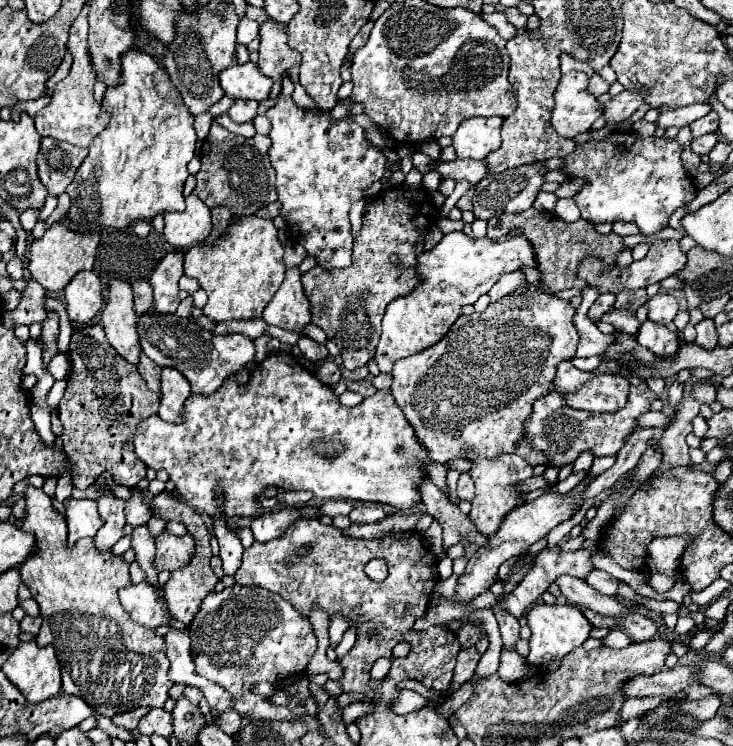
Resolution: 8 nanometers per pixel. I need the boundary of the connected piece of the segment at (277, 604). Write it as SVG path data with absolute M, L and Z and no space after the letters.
M230 586L222 592L210 592L186 632L192 640L196 674L220 684L232 700L248 694L254 688L252 682L282 682L304 672L316 652L310 622L296 614L280 594L256 586Z

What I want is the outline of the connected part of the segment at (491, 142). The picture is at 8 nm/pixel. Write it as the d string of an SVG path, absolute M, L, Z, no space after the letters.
M466 118L454 134L454 150L458 158L484 160L488 152L500 146L502 118Z

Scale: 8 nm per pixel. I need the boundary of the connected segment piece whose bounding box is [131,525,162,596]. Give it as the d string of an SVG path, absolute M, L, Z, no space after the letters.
M147 525L135 528L131 539L131 547L136 553L136 562L142 564L140 568L142 568L144 574L146 574L146 582L152 584L152 588L162 596L162 588L160 588L160 584L158 584L158 572L156 572L156 566L152 566L155 559L155 542Z

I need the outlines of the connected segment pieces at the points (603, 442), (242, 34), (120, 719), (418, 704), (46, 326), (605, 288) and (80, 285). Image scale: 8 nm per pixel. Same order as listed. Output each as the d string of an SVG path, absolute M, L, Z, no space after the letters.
M570 360L560 362L556 378L552 380L550 392L542 398L538 398L532 406L530 418L524 422L524 436L530 442L530 446L546 456L546 466L562 468L566 464L574 464L574 460L582 452L592 452L596 458L600 456L616 456L618 450L628 442L628 438L638 430L636 422L638 418L650 410L650 404L658 398L646 384L646 380L640 380L640 384L630 384L630 398L626 406L612 414L600 414L600 412L586 412L586 410L574 410L566 404L566 396L576 392L580 386L584 386L588 380L592 380L598 374L610 374L614 372L614 362L602 362L598 372L582 372L578 370Z
M242 18L238 24L238 44L250 44L258 36L258 22Z
M138 708L138 710L132 710L132 712L124 712L124 714L116 714L112 716L112 722L120 728L126 728L126 730L134 730L136 724L138 724L138 718L142 718L146 714L148 708Z
M403 689L399 696L392 700L392 710L395 714L404 715L419 710L427 703L428 700L415 691Z
M48 312L46 318L42 320L42 340L46 344L46 350L42 354L45 367L50 362L50 358L58 354L56 338L58 338L58 314L56 312Z
M656 240L646 258L644 260L638 260L638 262L632 262L630 266L622 268L618 264L614 266L606 266L604 260L600 258L584 258L580 264L578 264L578 278L586 280L592 288L596 288L600 294L604 292L610 292L610 294L618 294L622 290L636 290L636 288L646 288L648 284L656 284L668 276L674 276L678 270L684 268L684 262L686 262L686 254L680 250L680 244L678 240Z
M94 270L78 272L64 288L66 310L72 322L88 324L102 308L102 282Z

